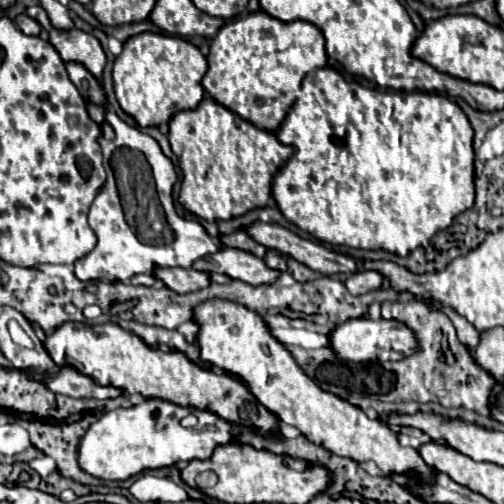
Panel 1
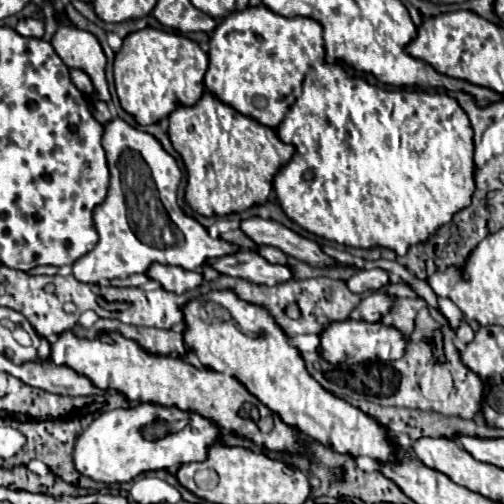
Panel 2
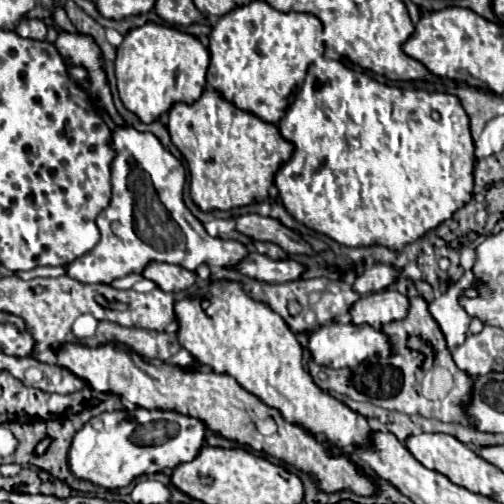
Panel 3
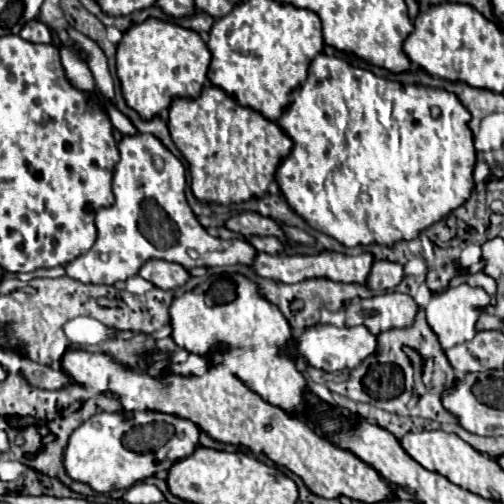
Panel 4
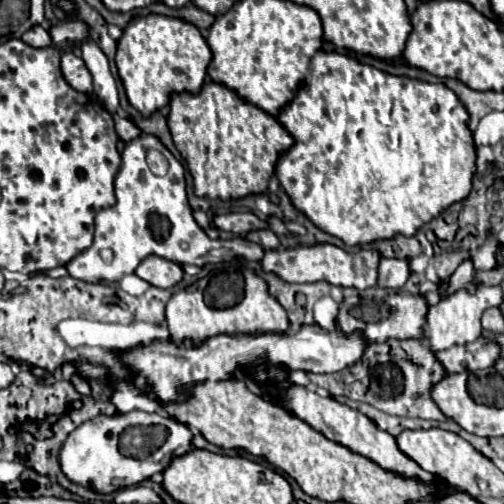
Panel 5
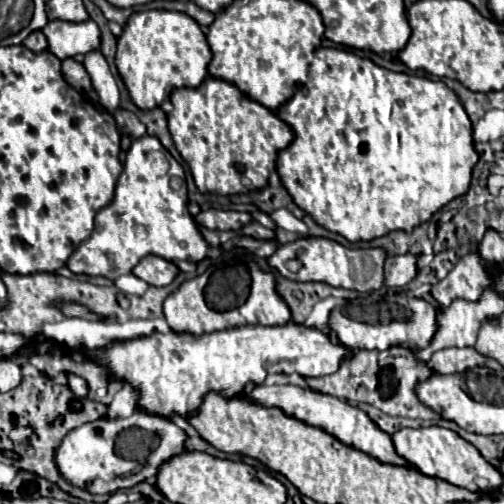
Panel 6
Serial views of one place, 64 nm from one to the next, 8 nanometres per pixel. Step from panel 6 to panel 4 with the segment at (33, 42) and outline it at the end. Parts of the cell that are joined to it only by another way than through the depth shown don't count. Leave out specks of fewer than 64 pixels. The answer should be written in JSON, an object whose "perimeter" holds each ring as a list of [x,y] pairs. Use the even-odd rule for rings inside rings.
{"perimeter":[[[32,20],[32,24],[24,24],[24,28],[20,30],[20,38],[28,40],[28,42],[40,42],[40,44],[52,42],[50,28],[46,24],[42,24],[40,20]]]}

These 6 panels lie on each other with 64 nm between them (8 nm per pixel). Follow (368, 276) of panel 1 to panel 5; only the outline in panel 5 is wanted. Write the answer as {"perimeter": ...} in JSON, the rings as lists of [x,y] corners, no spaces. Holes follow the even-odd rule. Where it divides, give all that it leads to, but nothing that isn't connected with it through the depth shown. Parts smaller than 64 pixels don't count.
{"perimeter":[[[380,258],[380,268],[378,268],[378,288],[400,288],[410,276],[408,260],[398,260],[398,258]]]}

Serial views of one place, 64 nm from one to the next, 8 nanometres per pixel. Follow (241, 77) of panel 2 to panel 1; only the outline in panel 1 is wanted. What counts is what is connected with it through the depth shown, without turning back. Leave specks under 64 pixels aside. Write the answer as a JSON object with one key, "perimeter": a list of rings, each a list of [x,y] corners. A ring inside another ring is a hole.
{"perimeter":[[[254,12],[224,24],[210,42],[208,72],[202,86],[212,100],[236,112],[260,130],[276,132],[296,100],[298,86],[308,70],[326,66],[322,32],[310,22],[280,22],[266,12]]]}

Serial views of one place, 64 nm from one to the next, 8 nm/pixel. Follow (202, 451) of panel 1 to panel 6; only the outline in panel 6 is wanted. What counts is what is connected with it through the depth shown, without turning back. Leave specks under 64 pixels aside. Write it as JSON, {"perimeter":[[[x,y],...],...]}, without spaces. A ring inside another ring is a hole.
{"perimeter":[[[136,410],[128,418],[98,418],[68,432],[56,450],[56,464],[60,474],[70,484],[92,494],[110,494],[116,490],[132,488],[138,482],[156,476],[162,464],[166,464],[172,456],[184,452],[184,442],[186,432],[172,424],[172,420],[164,420],[164,416],[148,416],[144,410]],[[132,428],[140,428],[140,440],[134,438],[118,446],[120,434]]]}

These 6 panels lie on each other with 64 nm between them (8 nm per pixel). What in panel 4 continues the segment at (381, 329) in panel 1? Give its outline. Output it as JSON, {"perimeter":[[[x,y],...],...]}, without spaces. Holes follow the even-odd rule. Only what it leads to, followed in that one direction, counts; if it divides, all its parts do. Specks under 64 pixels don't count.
{"perimeter":[[[316,324],[312,328],[306,328],[304,334],[294,340],[294,348],[290,348],[288,352],[296,358],[304,356],[308,364],[314,368],[336,372],[344,368],[356,368],[364,358],[368,358],[376,350],[376,344],[378,344],[378,336],[372,336],[372,332],[368,332],[368,328],[364,326],[336,328],[330,324]]]}

